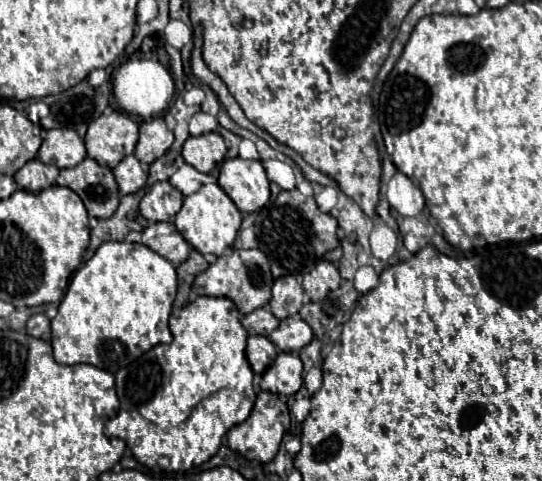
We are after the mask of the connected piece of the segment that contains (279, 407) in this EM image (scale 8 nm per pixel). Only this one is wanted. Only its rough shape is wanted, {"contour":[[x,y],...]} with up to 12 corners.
{"contour":[[259,392],[227,434],[247,460],[271,462],[290,428],[277,394]]}

